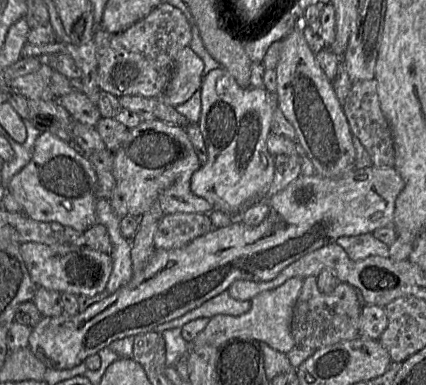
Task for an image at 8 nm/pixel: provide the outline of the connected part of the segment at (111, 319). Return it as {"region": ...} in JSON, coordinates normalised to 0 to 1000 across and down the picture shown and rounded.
{"region":[[[923,434],[829,436],[793,460],[704,455],[631,514],[631,553],[606,587],[585,587],[554,566],[538,587],[502,592],[415,647],[364,647],[340,696],[312,712],[303,732],[251,774],[171,821],[99,823],[75,852],[66,904],[110,958],[167,958],[272,883],[338,868],[366,847],[420,826],[533,753],[556,727],[627,732],[711,665],[786,629],[803,613],[873,605],[923,582],[927,525],[951,473]]]}

